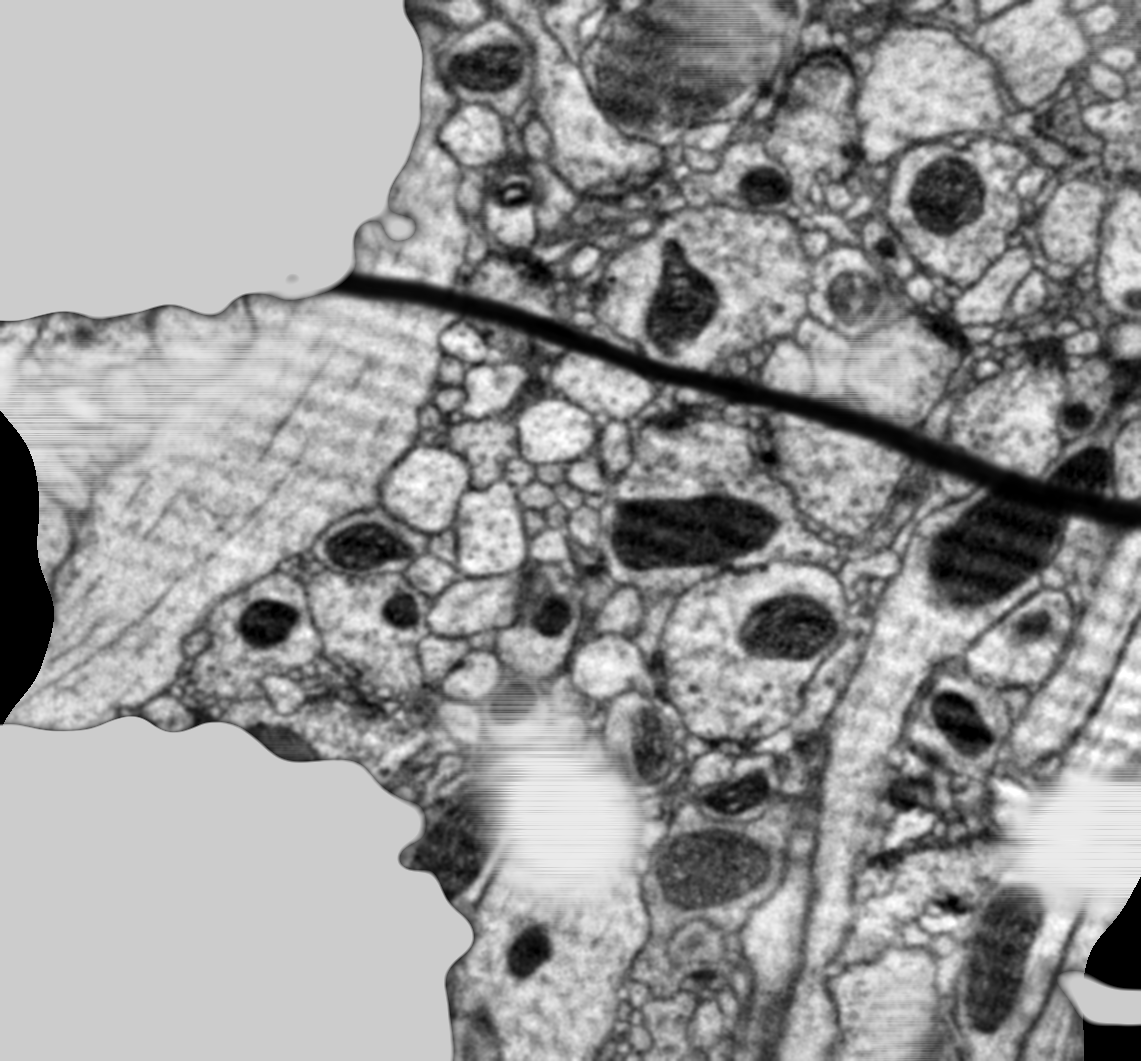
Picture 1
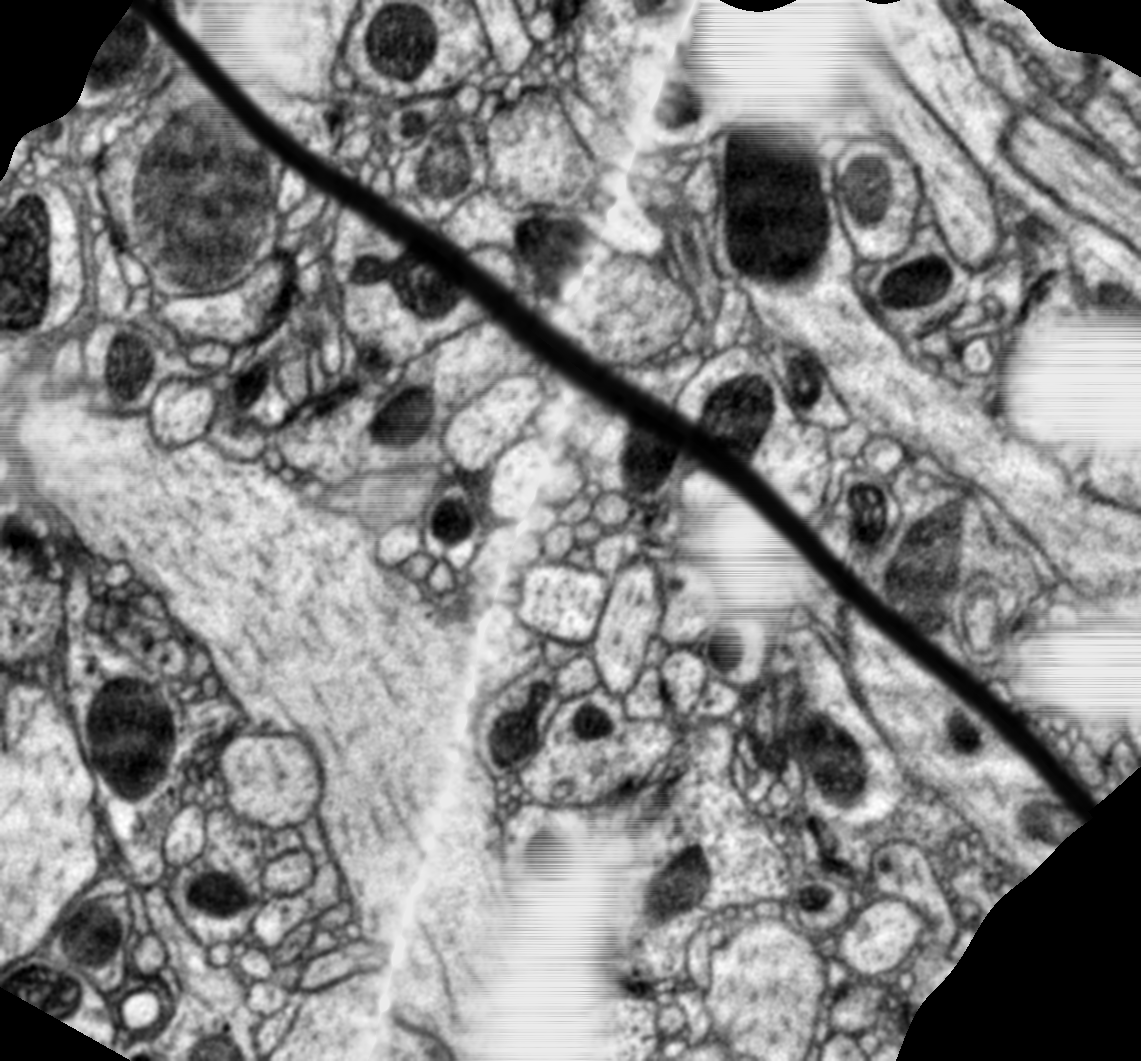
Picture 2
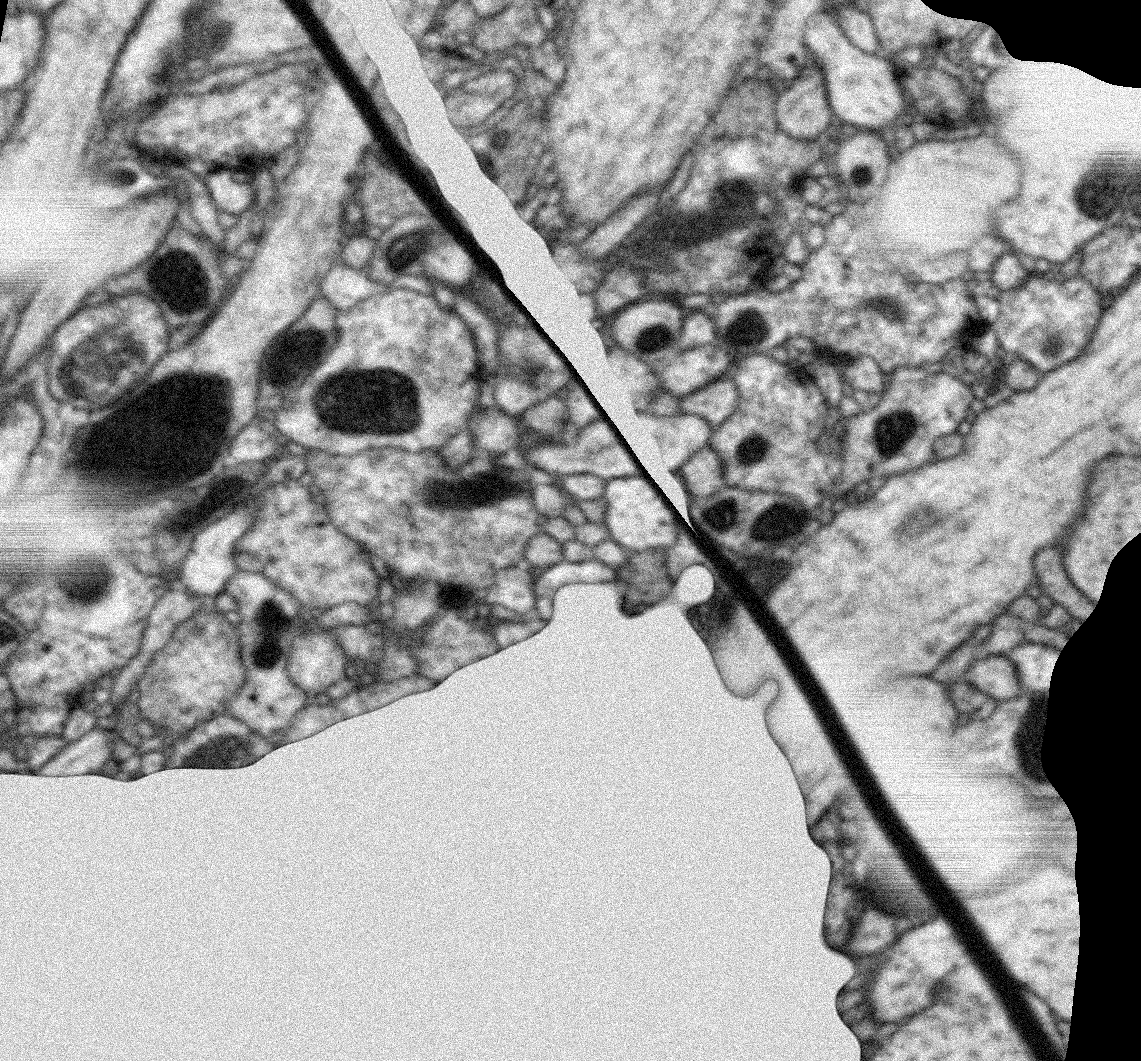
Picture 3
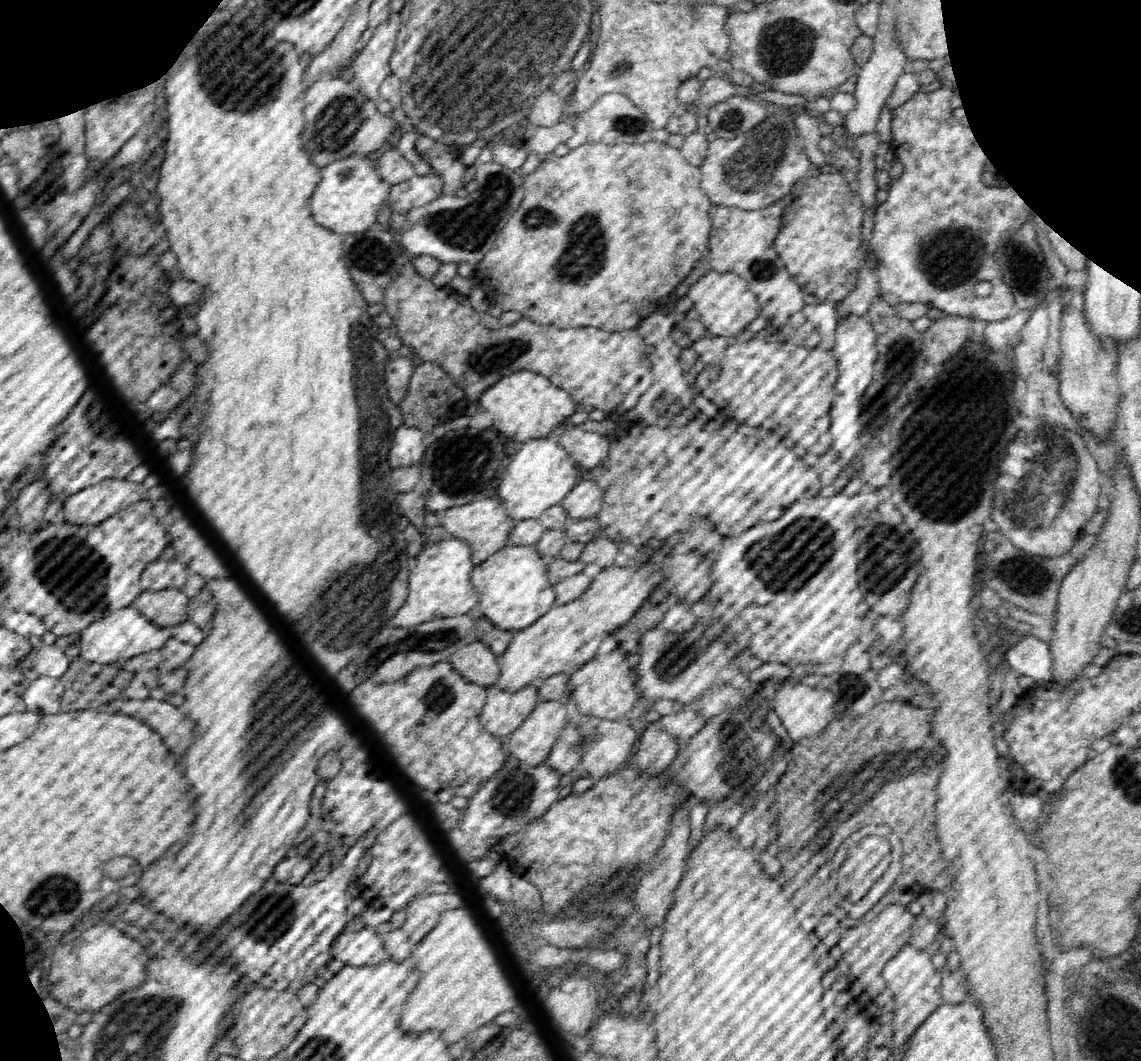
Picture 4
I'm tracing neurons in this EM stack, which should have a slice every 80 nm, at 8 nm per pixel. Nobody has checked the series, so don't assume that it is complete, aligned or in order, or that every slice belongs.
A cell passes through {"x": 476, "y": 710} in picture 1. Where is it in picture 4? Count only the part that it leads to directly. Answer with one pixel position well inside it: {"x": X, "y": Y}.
{"x": 566, "y": 756}

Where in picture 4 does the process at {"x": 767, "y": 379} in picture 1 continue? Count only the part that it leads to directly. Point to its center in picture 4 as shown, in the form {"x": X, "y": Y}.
{"x": 725, "y": 302}

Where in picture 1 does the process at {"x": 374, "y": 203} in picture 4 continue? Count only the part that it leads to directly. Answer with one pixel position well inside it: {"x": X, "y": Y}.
{"x": 474, "y": 136}

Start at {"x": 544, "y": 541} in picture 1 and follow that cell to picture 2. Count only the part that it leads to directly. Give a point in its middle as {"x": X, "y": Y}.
{"x": 609, "y": 550}

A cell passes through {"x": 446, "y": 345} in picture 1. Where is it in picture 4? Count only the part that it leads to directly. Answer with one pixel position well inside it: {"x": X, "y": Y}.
{"x": 409, "y": 449}

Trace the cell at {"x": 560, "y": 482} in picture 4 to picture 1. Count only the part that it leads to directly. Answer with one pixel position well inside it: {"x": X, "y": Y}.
{"x": 555, "y": 432}

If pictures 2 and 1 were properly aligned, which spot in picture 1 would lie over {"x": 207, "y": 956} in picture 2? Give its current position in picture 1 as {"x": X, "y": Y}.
{"x": 23, "y": 361}

